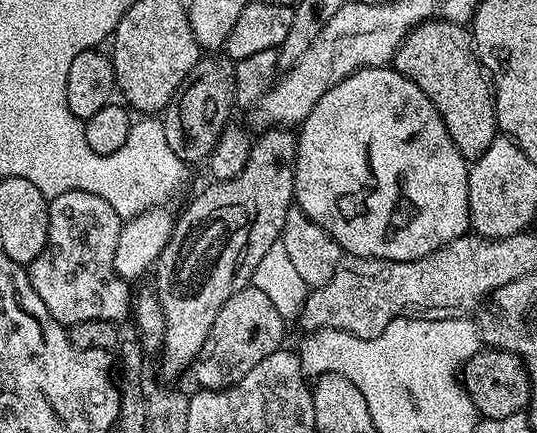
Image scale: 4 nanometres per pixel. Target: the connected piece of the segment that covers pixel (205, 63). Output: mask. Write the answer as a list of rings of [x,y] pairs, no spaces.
[[[205,55],[197,60],[195,67],[183,79],[183,83],[175,91],[173,98],[163,110],[163,131],[167,135],[167,143],[175,155],[186,163],[192,161],[204,162],[209,156],[209,152],[215,147],[219,135],[225,130],[226,125],[230,124],[229,117],[235,110],[235,75],[233,74],[234,62],[224,55]]]

